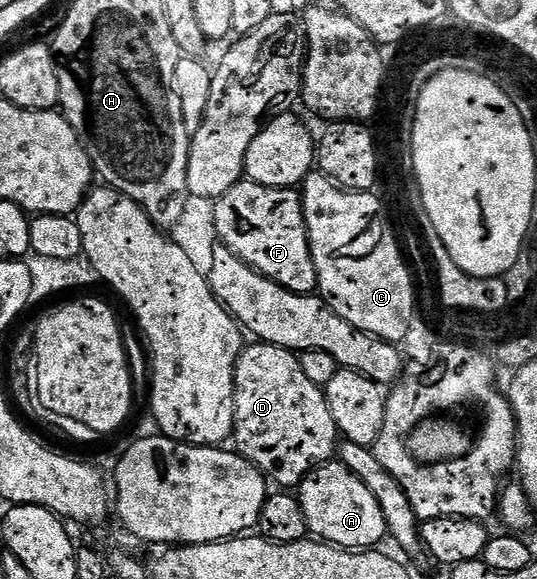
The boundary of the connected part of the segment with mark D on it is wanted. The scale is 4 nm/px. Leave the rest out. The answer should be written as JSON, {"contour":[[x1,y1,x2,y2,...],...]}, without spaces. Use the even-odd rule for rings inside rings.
{"contour":[[252,345,242,349,237,361,232,441,237,442,236,453,259,467,270,483,297,488,307,475,338,453,339,431,324,389,307,380,294,351]]}

